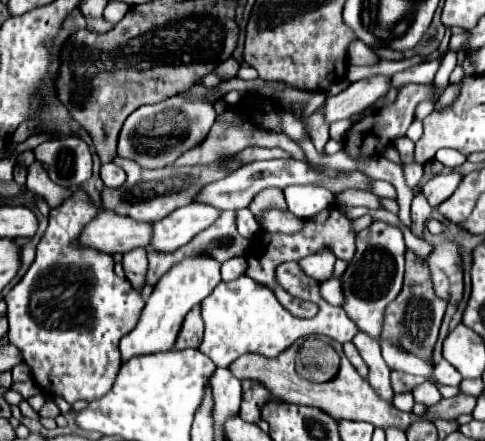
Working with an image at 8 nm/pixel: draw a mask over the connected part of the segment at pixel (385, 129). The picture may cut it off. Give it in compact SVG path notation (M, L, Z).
M407 84L407 86L403 86L397 94L397 100L391 106L387 106L385 110L377 110L367 120L363 118L361 122L353 124L353 128L347 132L347 138L345 138L345 150L355 158L357 156L379 154L387 144L391 144L391 140L395 140L399 136L405 136L409 124L413 122L415 106L423 100L439 100L439 94L437 94L433 84Z

